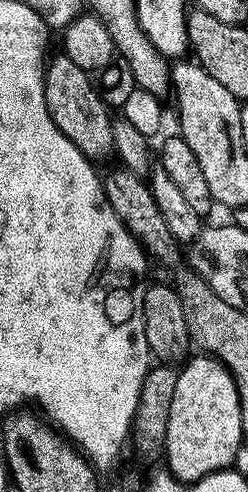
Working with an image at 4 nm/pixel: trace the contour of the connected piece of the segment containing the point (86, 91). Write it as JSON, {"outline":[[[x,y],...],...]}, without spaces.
{"outline":[[[58,55],[46,62],[43,71],[43,94],[47,109],[51,113],[53,123],[92,163],[99,163],[102,157],[112,156],[114,150],[113,131],[111,130],[112,114],[109,106],[103,101],[100,90],[93,84],[90,72],[73,63],[71,58]]]}

